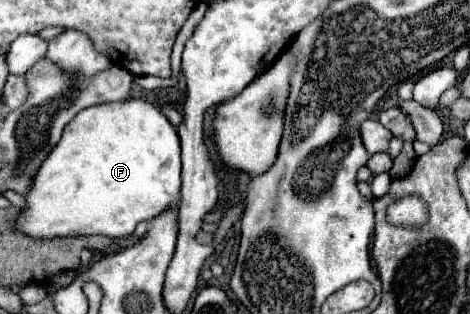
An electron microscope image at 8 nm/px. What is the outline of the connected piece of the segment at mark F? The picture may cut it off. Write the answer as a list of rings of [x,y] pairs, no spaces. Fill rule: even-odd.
[[[145,99],[103,103],[83,109],[65,127],[61,141],[43,161],[31,189],[25,195],[27,209],[17,221],[17,229],[35,239],[79,237],[79,235],[131,235],[137,223],[149,221],[179,205],[181,199],[181,147],[177,129],[161,113],[159,105]]]

